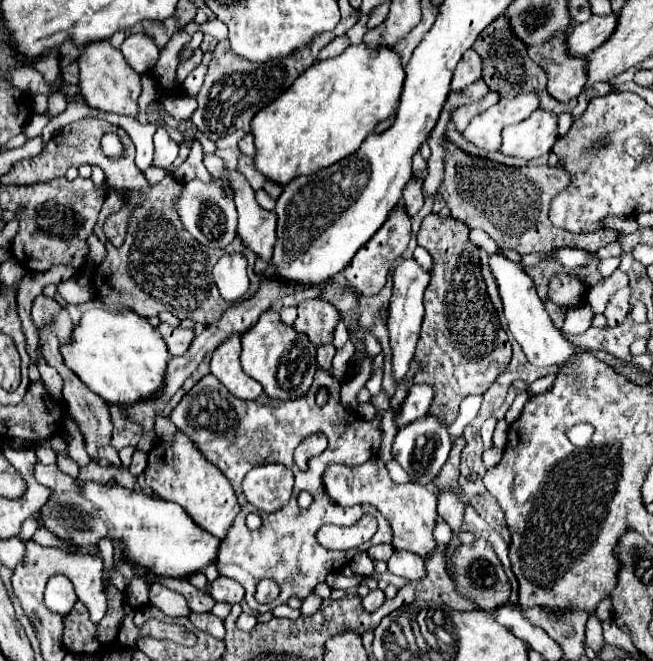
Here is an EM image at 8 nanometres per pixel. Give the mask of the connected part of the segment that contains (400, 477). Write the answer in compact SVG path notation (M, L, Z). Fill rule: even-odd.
M395 460L387 462L387 470L389 470L389 474L391 474L391 478L393 478L395 482L399 482L399 484L411 482L411 480L407 480L407 472L403 472L403 468L401 468Z

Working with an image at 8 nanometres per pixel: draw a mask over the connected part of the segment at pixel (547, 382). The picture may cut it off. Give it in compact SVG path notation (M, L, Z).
M551 372L551 374L547 374L547 376L543 376L543 378L539 378L539 380L535 380L533 384L531 384L531 390L529 390L529 396L535 396L535 394L541 394L541 392L547 392L549 388L551 388L551 382L555 380L555 372Z

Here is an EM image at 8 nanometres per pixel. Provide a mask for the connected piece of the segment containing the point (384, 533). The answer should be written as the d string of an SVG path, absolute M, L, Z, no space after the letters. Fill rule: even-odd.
M375 516L379 522L379 528L375 532L375 536L361 546L361 550L367 550L367 546L375 546L375 544L383 544L383 542L391 542L391 526L387 524L387 520L383 520L383 516Z

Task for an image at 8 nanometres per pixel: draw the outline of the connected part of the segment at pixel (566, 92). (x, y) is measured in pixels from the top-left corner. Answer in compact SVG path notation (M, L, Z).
M561 30L547 44L529 46L529 56L549 76L547 92L561 102L577 98L587 82L587 56L567 54L567 34Z

